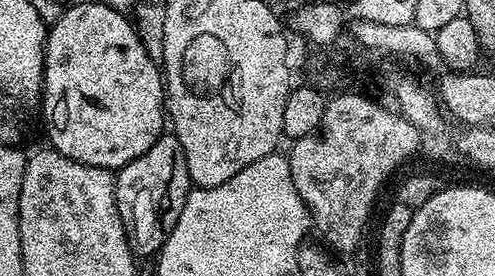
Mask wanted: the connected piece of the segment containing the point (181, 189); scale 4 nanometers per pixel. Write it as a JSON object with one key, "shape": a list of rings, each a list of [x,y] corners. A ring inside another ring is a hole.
{"shape":[[[172,132],[163,133],[156,144],[152,144],[152,148],[144,152],[144,156],[136,156],[136,160],[124,164],[117,171],[114,187],[116,208],[120,212],[120,220],[135,255],[157,255],[172,232],[176,220],[180,220],[180,212],[192,189],[188,164],[184,160],[184,148],[177,136]]]}

